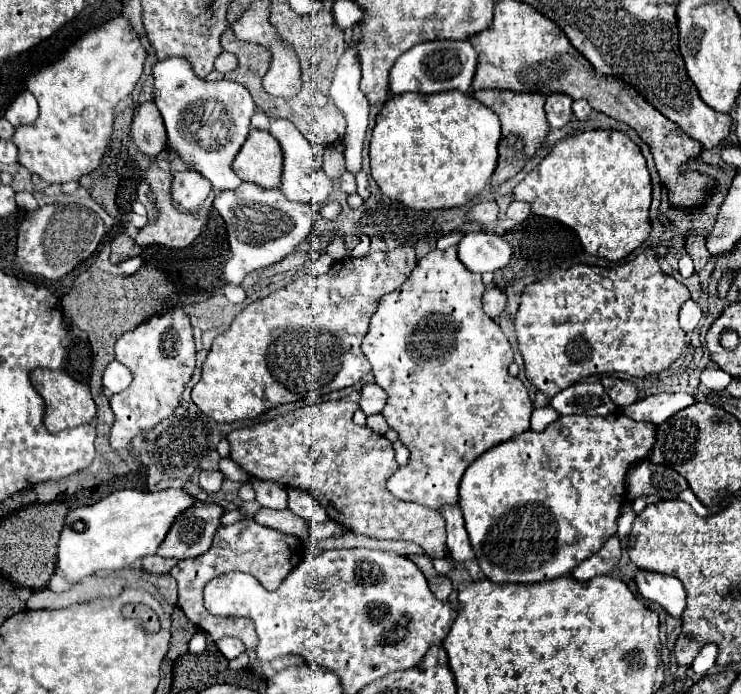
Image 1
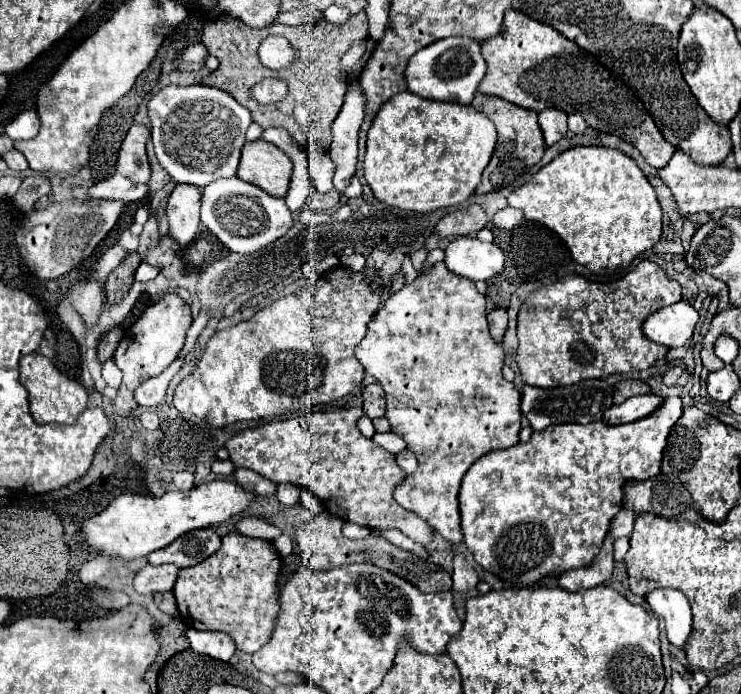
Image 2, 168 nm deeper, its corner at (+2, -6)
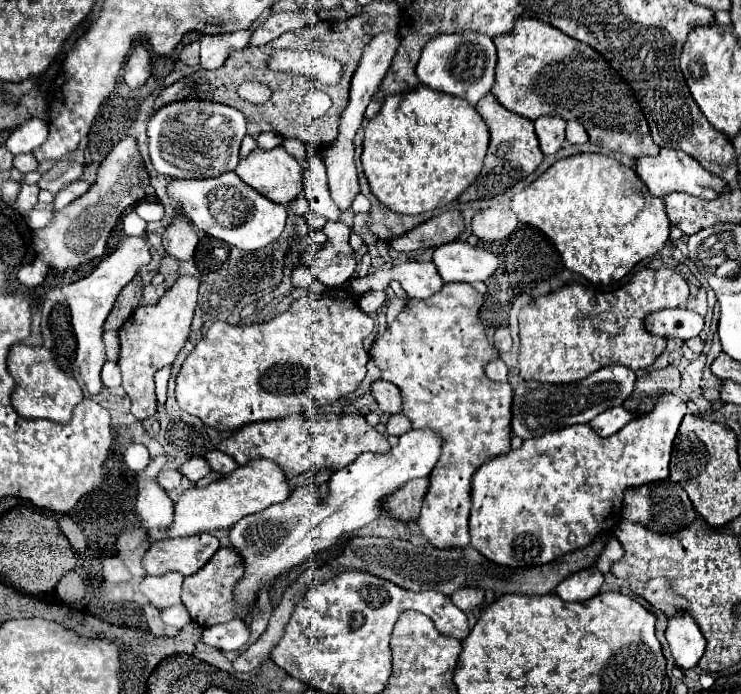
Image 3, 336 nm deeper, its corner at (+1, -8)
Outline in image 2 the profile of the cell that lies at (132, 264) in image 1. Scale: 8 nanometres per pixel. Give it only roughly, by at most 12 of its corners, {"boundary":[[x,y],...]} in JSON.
{"boundary":[[141,263],[135,279],[155,279],[157,271],[153,265]]}

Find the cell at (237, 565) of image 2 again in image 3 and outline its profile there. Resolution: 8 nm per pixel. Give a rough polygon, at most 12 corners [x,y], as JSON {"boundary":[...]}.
{"boundary":[[236,549],[184,579],[182,603],[200,627],[242,619],[256,605],[238,605],[234,587],[244,575]]}

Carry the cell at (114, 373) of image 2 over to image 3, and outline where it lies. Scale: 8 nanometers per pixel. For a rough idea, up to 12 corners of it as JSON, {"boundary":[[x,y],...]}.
{"boundary":[[116,361],[102,367],[102,383],[108,389],[120,387],[122,375]]}

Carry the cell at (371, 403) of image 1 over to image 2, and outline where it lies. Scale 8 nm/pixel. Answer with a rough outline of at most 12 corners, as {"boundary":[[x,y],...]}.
{"boundary":[[379,383],[363,387],[367,417],[383,417],[385,391]]}

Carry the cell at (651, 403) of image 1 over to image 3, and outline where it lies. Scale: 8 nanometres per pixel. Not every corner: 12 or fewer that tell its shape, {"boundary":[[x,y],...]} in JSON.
{"boundary":[[626,407],[604,411],[590,427],[600,435],[614,435],[634,419]]}

